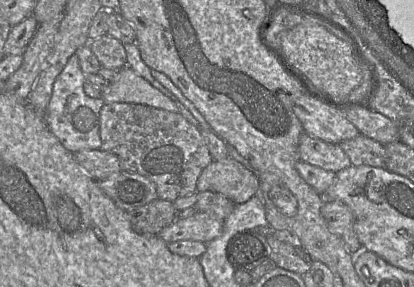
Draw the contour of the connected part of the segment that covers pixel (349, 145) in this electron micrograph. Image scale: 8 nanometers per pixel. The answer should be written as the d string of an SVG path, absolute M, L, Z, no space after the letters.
M358 136L339 144L350 159L351 165L385 167L385 146L367 136Z

